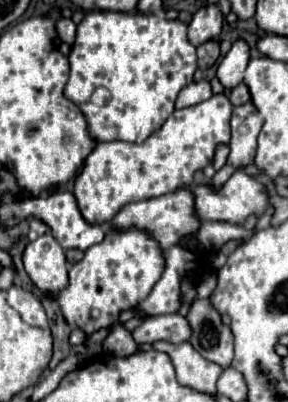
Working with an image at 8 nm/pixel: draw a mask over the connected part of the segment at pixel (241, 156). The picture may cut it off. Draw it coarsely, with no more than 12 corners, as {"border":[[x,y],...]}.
{"border":[[253,103],[233,107],[231,153],[209,181],[221,187],[251,165],[263,117]]}

